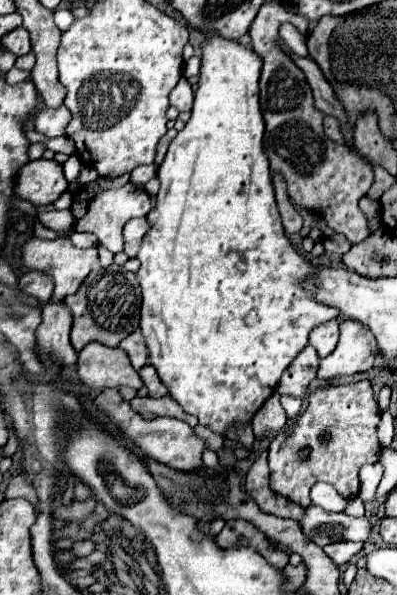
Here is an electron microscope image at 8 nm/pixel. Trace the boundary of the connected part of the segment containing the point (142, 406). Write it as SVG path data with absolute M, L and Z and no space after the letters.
M146 397L146 399L132 399L132 405L134 409L144 415L144 413L154 413L154 415L166 415L166 417L176 417L176 419L182 419L182 421L188 421L190 427L196 427L198 425L198 419L184 413L184 409L170 397L160 397L160 399L152 399L152 397Z

